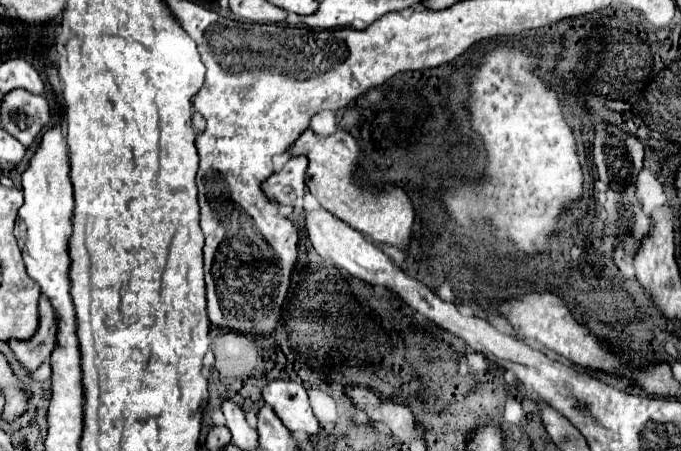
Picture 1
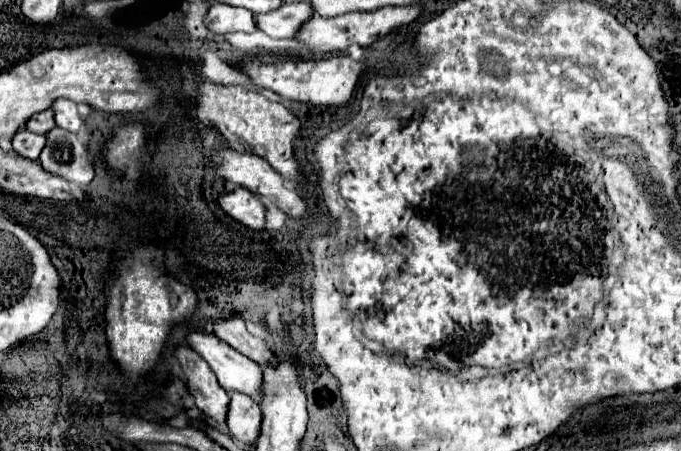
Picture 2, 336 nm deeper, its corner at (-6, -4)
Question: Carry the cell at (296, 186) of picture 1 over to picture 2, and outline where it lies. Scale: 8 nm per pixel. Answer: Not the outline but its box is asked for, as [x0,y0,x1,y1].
[219,189,267,231]

